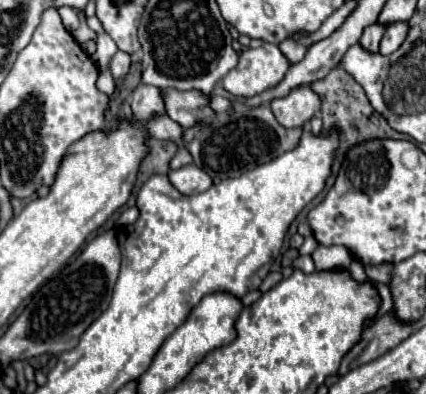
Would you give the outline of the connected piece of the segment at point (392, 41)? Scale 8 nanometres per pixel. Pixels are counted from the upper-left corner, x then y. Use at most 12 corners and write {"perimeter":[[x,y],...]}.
{"perimeter":[[408,22],[386,28],[380,54],[392,54],[408,36]]}

